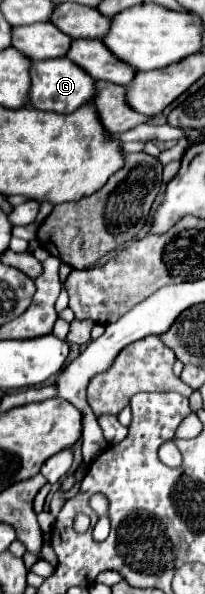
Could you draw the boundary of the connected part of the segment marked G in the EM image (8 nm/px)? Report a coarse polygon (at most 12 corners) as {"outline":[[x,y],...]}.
{"outline":[[34,61],[30,105],[74,113],[96,81],[76,63]]}

